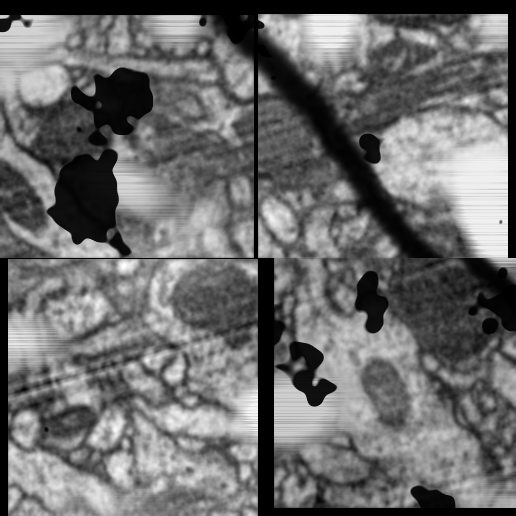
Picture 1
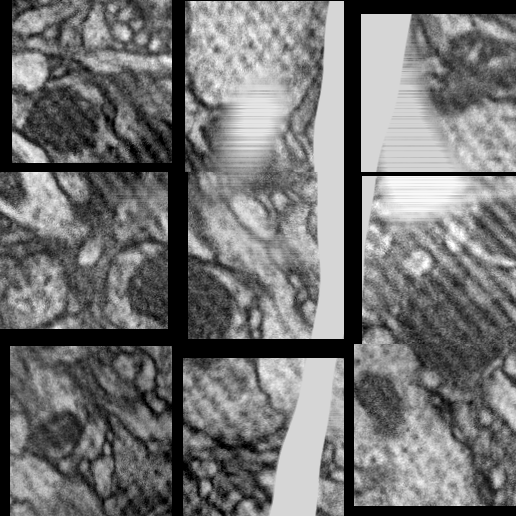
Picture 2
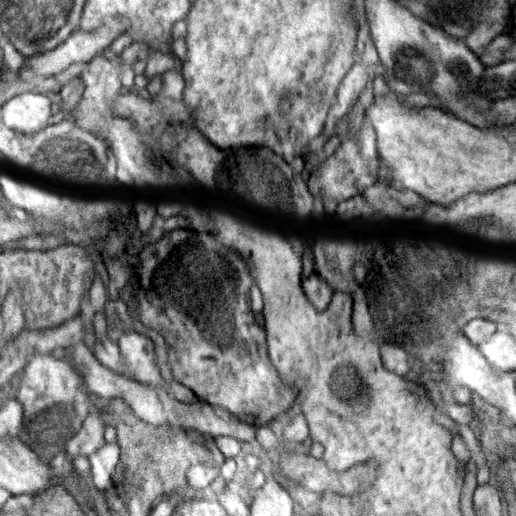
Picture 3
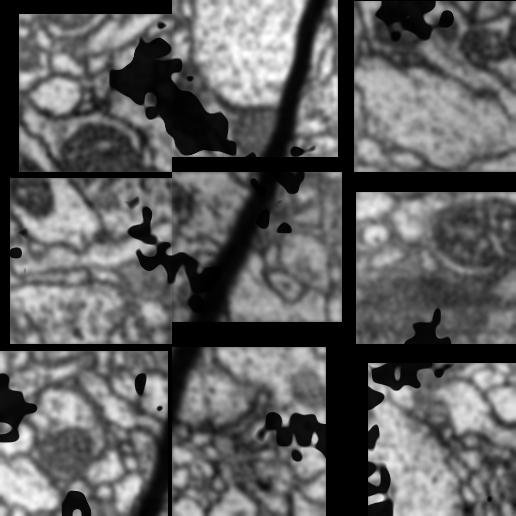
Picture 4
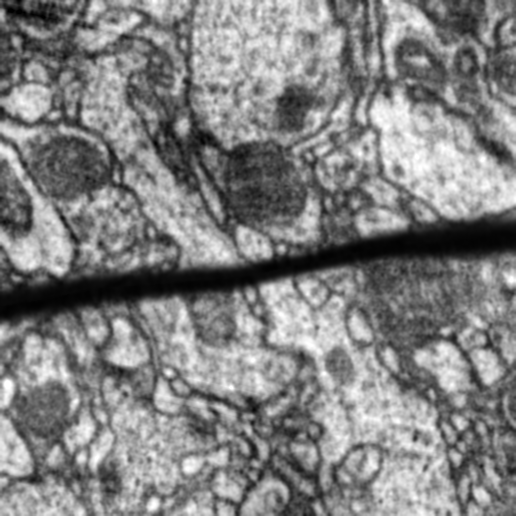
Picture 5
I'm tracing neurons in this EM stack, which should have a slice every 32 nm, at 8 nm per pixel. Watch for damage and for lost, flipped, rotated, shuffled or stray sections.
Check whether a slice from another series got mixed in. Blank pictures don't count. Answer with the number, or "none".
none

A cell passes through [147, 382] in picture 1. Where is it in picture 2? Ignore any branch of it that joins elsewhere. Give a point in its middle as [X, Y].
[107, 378]

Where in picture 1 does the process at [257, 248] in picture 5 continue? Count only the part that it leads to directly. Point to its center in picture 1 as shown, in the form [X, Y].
[282, 221]

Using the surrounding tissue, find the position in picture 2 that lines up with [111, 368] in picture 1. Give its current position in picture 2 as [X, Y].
[89, 375]

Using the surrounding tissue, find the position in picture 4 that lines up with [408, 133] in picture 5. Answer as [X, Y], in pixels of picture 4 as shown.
[390, 94]

